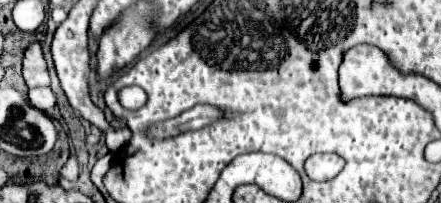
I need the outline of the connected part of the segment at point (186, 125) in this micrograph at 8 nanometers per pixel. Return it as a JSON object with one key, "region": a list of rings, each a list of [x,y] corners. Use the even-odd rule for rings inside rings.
{"region":[[[194,105],[192,109],[184,111],[182,115],[170,119],[170,121],[164,121],[164,123],[158,123],[150,129],[150,137],[156,137],[156,139],[164,139],[164,137],[172,137],[172,135],[178,135],[178,133],[184,133],[184,131],[192,131],[192,129],[202,129],[218,119],[222,119],[222,111],[218,107],[212,107],[212,105]]]}

